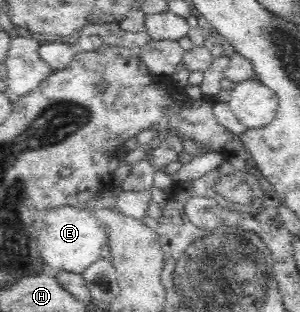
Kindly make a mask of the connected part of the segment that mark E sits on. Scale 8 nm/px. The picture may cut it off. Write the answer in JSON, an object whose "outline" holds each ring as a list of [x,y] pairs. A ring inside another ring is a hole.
{"outline":[[[73,206],[54,208],[39,230],[38,248],[41,257],[48,266],[57,272],[76,272],[82,274],[90,264],[101,258],[102,246],[106,243],[104,229],[89,208],[79,209]]]}

